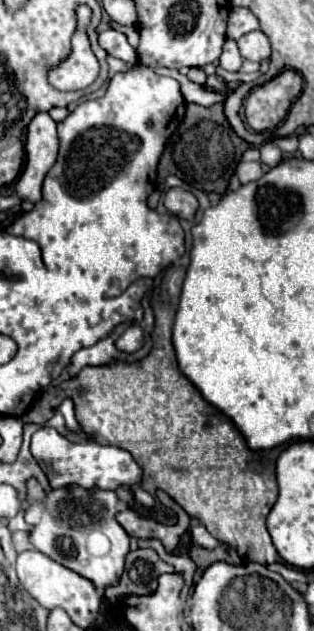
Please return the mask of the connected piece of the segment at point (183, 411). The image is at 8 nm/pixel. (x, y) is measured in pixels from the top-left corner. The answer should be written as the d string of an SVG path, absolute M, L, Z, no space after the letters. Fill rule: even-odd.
M163 302L159 306L155 328L153 328L153 348L137 362L117 362L111 360L103 366L85 366L75 378L65 384L65 394L75 402L75 418L81 430L99 444L111 444L127 450L133 460L141 466L141 488L154 496L155 490L165 490L189 516L197 518L209 534L221 542L229 542L239 556L251 562L271 564L279 560L279 554L271 542L265 526L265 518L277 500L277 480L275 480L275 460L281 446L269 450L251 450L237 430L237 426L223 414L215 412L203 398L201 392L183 376L177 366L175 350L171 344L171 324L175 316L175 302ZM227 486L229 486L229 536L225 528L227 518ZM259 512L261 512L261 548L259 548Z

